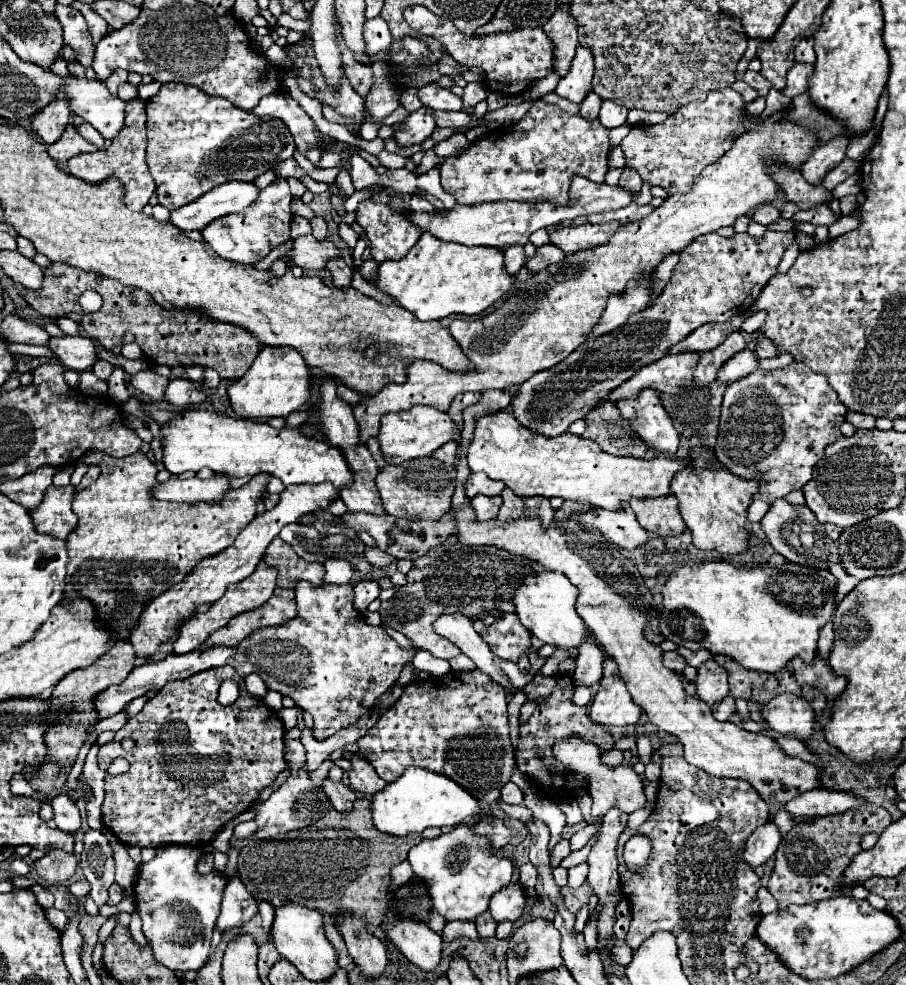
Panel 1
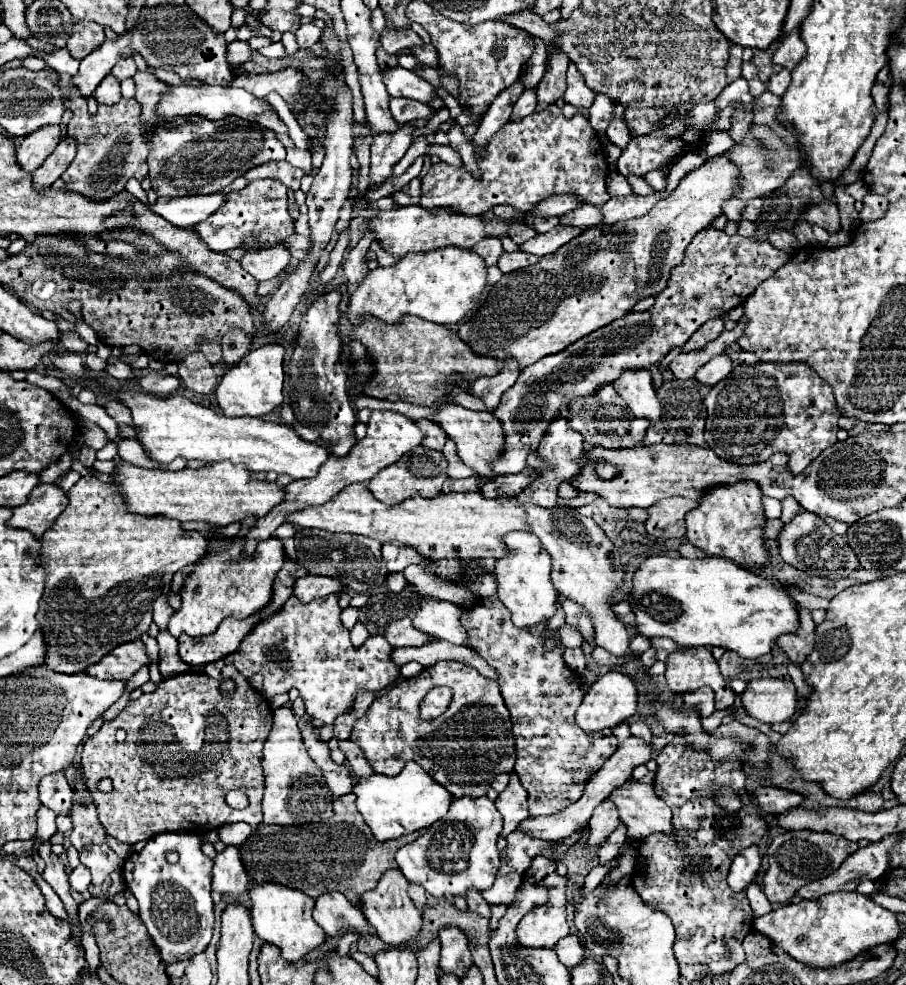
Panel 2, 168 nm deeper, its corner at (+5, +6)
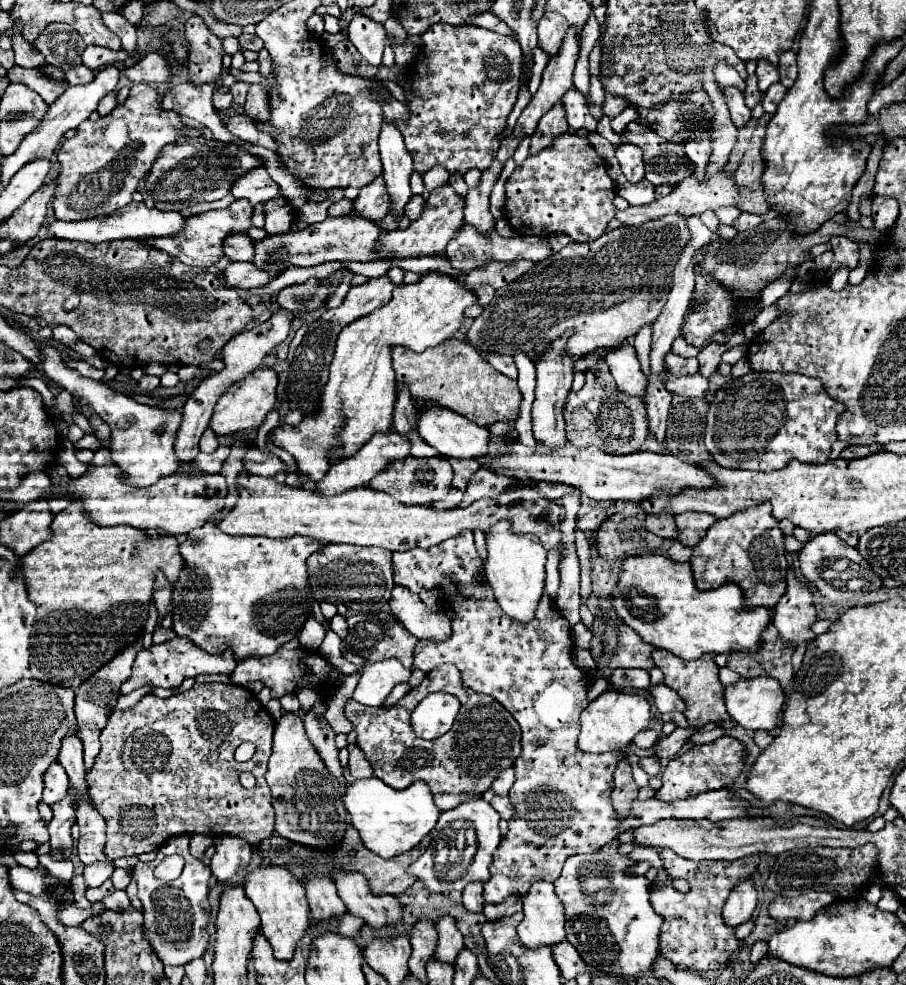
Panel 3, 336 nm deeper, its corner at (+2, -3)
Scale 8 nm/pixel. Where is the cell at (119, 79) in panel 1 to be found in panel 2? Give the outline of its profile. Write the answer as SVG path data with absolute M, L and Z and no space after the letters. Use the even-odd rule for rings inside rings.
M132 58L120 60L120 62L114 66L112 74L114 74L118 80L124 80L124 78L128 78L128 76L134 76L134 74L136 74L136 64L134 64L134 60L132 60Z

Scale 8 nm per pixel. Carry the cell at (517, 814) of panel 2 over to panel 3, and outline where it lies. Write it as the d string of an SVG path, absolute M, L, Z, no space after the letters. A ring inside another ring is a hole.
M495 795L493 801L491 801L491 805L493 805L493 809L501 815L501 819L505 819L505 821L511 821L511 819L513 819L515 807L511 805L509 797L499 797L499 795Z

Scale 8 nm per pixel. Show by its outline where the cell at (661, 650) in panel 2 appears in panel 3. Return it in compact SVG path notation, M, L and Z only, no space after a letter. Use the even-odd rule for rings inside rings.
M625 623L619 627L619 647L615 651L615 657L599 670L599 675L608 679L615 667L639 667L639 669L653 669L653 651L655 647L639 639L639 635Z

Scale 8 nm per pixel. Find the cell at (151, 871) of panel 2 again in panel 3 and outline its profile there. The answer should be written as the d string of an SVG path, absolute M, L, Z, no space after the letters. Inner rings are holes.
M177 835L173 839L167 839L159 849L157 857L149 863L139 861L133 869L133 879L137 881L139 887L139 899L143 903L143 929L145 937L155 949L157 957L163 961L163 965L185 965L193 959L203 957L209 945L209 879L211 879L211 869L203 865L203 861L195 859L189 853L189 837L187 835ZM171 853L177 853L185 859L185 869L179 879L175 881L161 881L153 875L153 869Z

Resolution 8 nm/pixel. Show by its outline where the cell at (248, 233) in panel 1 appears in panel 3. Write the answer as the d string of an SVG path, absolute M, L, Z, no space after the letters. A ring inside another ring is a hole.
M239 199L239 201L233 201L227 209L193 215L191 219L187 219L183 231L173 235L173 237L145 239L145 243L169 253L171 257L181 259L187 265L207 269L207 267L213 267L219 261L219 257L223 257L223 241L225 241L225 237L229 237L233 233L245 233L247 229L253 227L251 217L253 217L253 205L249 201L245 201L245 199Z

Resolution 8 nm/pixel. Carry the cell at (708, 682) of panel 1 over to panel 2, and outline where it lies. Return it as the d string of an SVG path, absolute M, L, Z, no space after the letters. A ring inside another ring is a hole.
M706 646L678 648L666 660L666 682L672 692L690 692L702 686L710 686L716 696L716 710L728 708L736 694L718 670L718 664Z

